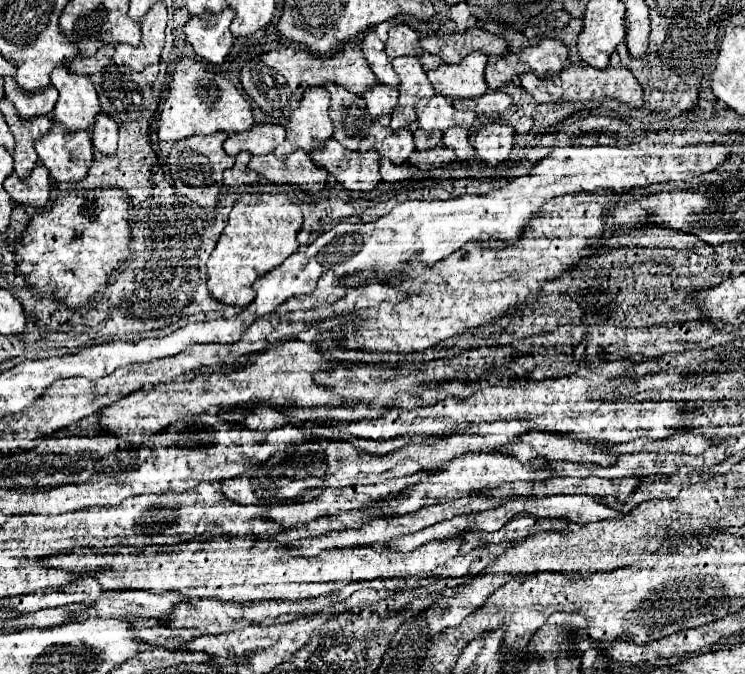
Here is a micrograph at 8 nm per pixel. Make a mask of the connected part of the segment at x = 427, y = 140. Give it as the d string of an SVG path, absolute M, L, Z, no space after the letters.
M409 126L409 130L413 132L415 136L415 144L417 144L417 150L429 150L433 146L437 146L441 142L441 132L423 132L419 126Z

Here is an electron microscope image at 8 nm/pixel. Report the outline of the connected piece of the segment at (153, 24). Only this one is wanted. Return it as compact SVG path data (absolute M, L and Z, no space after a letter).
M163 2L153 4L147 12L147 16L143 16L141 20L141 44L139 46L131 46L131 44L117 44L113 60L119 66L129 66L135 68L137 72L157 64L159 62L159 54L163 50L163 42L165 42L165 26L167 26L167 8Z

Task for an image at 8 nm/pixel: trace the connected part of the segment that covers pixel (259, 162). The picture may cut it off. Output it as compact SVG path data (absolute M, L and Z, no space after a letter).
M275 154L251 156L251 160L249 160L249 168L255 170L255 172L259 172L263 178L267 178L273 184L281 184L283 166L285 166L285 162L281 158L277 158Z

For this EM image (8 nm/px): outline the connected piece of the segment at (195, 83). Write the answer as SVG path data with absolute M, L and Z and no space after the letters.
M179 56L175 62L175 72L171 76L167 96L161 102L157 124L157 138L175 142L193 134L229 134L249 130L253 126L253 114L249 102L241 96L237 86L227 76L213 72L207 62Z

